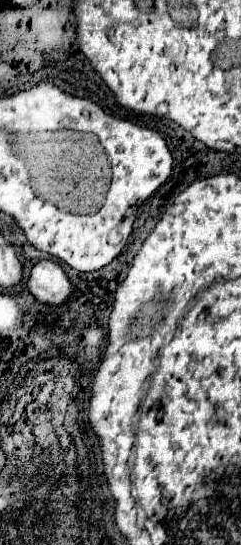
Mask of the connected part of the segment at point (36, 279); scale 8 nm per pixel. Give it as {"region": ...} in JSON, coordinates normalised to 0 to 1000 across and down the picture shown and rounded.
{"region":[[[166,477],[133,488],[108,528],[158,547],[174,558],[257,561],[299,536],[299,521],[249,484],[224,477]]]}

